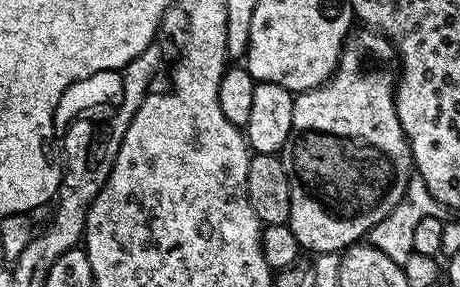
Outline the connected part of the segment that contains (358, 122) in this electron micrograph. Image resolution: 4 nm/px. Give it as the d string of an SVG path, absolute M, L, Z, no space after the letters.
M365 26L351 31L346 37L345 47L342 49L342 56L338 59L338 68L333 76L318 88L307 92L299 92L294 98L294 109L292 110L292 130L286 139L284 149L284 163L286 173L292 186L292 210L290 211L289 225L292 234L296 234L296 242L299 249L310 252L335 252L341 253L352 244L359 243L381 219L387 218L396 204L405 198L405 190L409 186L412 173L414 172L414 158L410 153L410 143L406 140L406 134L400 124L400 118L396 112L394 101L394 89L400 75L400 61L398 49L386 39L380 32Z

